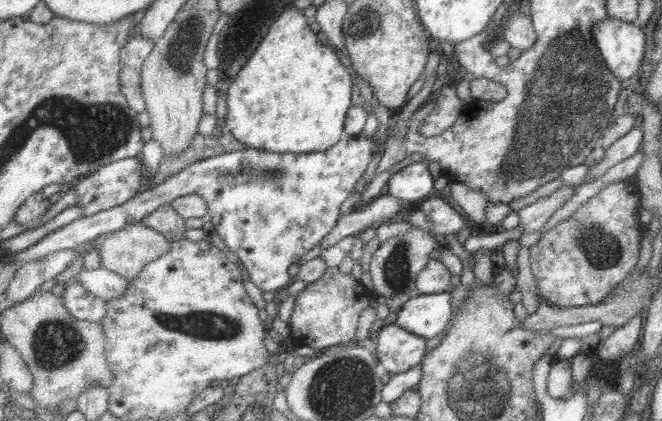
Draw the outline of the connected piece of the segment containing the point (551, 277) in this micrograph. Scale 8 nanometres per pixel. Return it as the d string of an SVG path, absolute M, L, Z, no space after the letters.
M617 181L603 187L568 219L542 233L538 242L529 247L531 268L540 294L559 307L594 306L606 299L613 288L628 278L638 262L643 238L643 225L636 216L640 207L641 194L636 183Z

